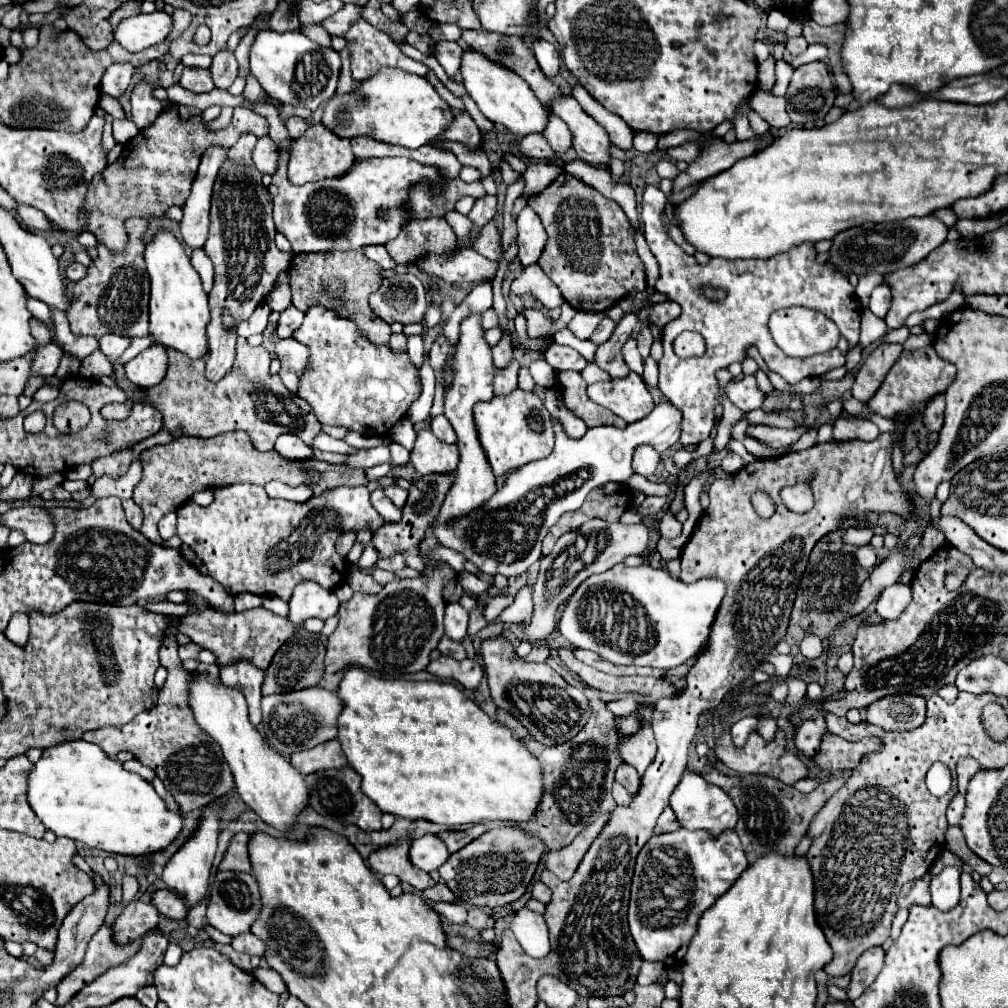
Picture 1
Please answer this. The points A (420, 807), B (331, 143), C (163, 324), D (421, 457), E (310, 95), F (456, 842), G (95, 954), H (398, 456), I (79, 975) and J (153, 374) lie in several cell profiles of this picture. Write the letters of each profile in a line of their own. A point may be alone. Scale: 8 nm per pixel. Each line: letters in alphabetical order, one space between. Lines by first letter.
A
B
C
D
E
F
G I
H
J

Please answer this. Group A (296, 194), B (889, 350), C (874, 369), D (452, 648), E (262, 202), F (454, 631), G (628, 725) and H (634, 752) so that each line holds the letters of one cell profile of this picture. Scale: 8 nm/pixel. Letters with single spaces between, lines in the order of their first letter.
A
B C
D
E
F
G
H

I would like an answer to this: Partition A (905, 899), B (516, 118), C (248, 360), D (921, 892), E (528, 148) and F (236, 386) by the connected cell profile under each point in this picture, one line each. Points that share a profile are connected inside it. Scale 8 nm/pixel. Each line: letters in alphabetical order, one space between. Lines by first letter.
A D
B
C F
E

